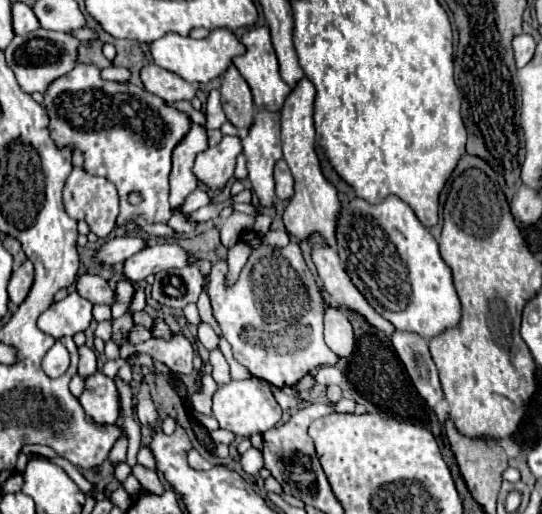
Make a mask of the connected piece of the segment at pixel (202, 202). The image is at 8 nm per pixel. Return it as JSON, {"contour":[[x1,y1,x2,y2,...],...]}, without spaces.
{"contour":[[194,190,194,192,186,198,182,210,184,210,186,214,192,214,192,212,196,212,200,206,206,206,206,204,210,204,208,192,204,192,204,190]]}

